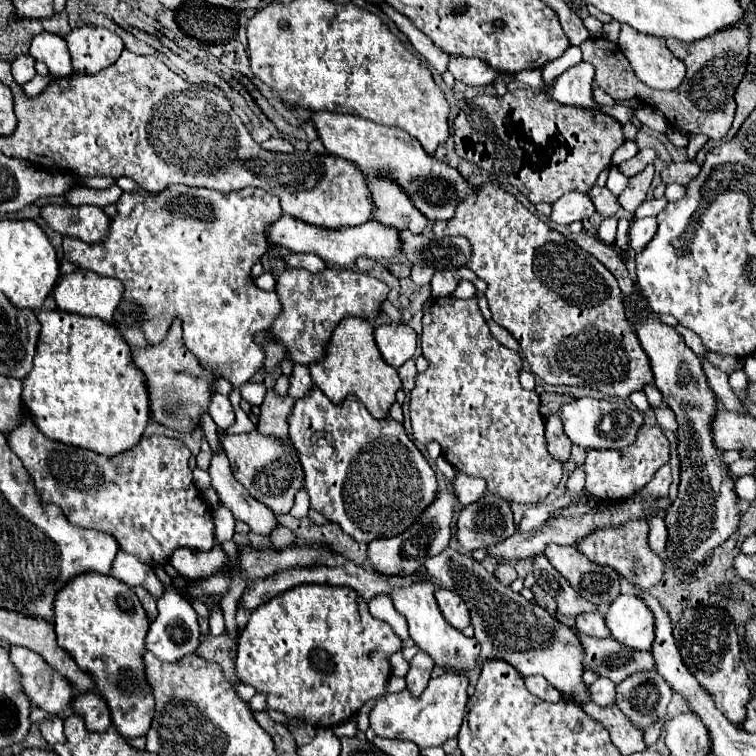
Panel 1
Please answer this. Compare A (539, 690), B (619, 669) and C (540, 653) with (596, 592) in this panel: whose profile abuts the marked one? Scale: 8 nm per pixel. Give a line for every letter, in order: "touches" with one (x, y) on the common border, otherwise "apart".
A: apart
B: apart
C: apart

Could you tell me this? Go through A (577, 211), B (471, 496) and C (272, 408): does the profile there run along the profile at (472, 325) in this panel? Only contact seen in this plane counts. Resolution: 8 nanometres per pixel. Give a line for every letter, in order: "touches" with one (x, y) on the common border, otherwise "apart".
A: apart
B: touches (477, 477)
C: apart

